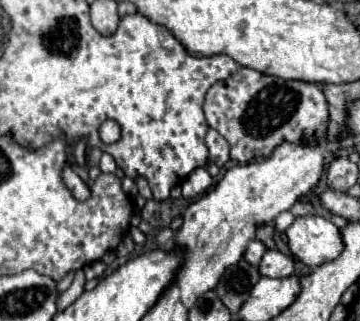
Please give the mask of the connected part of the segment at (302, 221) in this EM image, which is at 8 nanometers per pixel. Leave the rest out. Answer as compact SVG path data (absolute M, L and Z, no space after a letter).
M318 215L298 217L286 229L286 235L290 251L312 269L326 261L334 261L344 251L340 229Z

